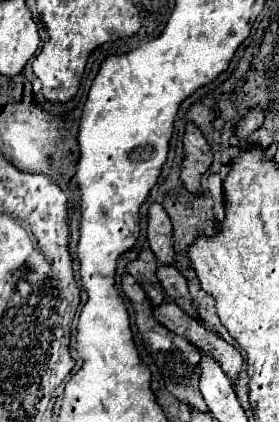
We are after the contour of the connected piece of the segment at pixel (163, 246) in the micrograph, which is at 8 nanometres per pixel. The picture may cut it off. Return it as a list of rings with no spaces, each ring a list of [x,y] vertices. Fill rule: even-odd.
[[[154,203],[148,209],[148,243],[158,261],[172,263],[174,249],[172,249],[172,223],[168,213],[160,203]]]

